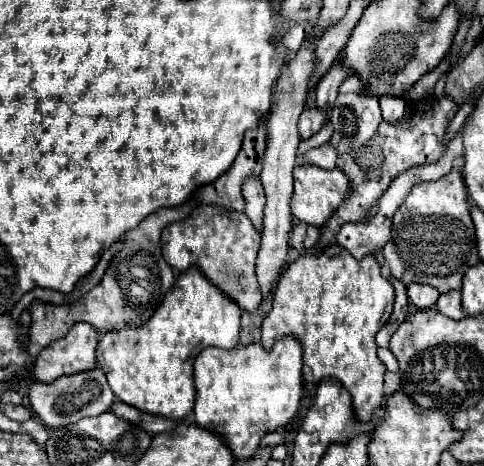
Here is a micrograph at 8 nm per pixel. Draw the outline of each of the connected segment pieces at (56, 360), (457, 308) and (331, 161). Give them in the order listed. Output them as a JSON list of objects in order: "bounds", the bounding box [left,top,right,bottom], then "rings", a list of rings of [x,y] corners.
[{"bounds":[33,322,99,382],"rings":[[[79,322],[69,330],[69,336],[49,344],[33,366],[33,376],[39,382],[55,382],[61,376],[93,370],[95,348],[99,344],[99,332],[87,322]]]},{"bounds":[437,290,465,320],"rings":[[[451,290],[439,296],[437,300],[437,310],[453,320],[461,320],[465,316],[463,306],[461,306],[461,292],[459,290]]]},{"bounds":[303,142,337,170],"rings":[[[327,142],[319,148],[309,148],[303,154],[303,164],[313,164],[313,166],[319,166],[319,168],[333,170],[335,162],[337,162],[337,150],[333,148],[331,142]]]}]

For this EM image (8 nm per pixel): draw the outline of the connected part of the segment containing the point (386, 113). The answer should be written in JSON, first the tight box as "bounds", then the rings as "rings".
{"bounds":[379,96,405,124],"rings":[[[381,96],[379,104],[381,104],[381,110],[383,110],[383,120],[391,122],[391,124],[397,122],[405,112],[405,100],[395,98],[395,96]]]}

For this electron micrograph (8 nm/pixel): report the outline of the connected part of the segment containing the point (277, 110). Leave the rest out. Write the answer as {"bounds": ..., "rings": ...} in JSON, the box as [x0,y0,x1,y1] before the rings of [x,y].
{"bounds":[257,30,323,298],"rings":[[[317,30],[303,48],[297,50],[297,54],[285,64],[277,84],[275,84],[275,100],[271,104],[271,110],[265,118],[267,128],[267,150],[263,156],[263,172],[261,172],[261,184],[265,188],[267,204],[265,204],[265,228],[261,234],[261,248],[257,256],[257,280],[263,298],[267,298],[285,266],[287,250],[289,250],[289,234],[291,234],[291,198],[293,198],[293,168],[297,166],[297,148],[301,142],[301,136],[297,132],[297,120],[299,114],[305,108],[305,100],[309,94],[309,80],[315,72],[315,46],[321,40],[323,30]]]}

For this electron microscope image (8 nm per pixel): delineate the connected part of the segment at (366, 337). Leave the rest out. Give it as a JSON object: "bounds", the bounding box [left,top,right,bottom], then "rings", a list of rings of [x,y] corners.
{"bounds":[261,244,393,420],"rings":[[[339,244],[299,256],[281,274],[273,308],[263,320],[261,344],[269,350],[279,336],[291,334],[303,344],[303,380],[309,388],[321,378],[339,380],[353,396],[359,420],[369,420],[383,402],[385,364],[377,358],[375,334],[389,320],[393,308],[393,284],[383,278],[373,254],[355,260]]]}

